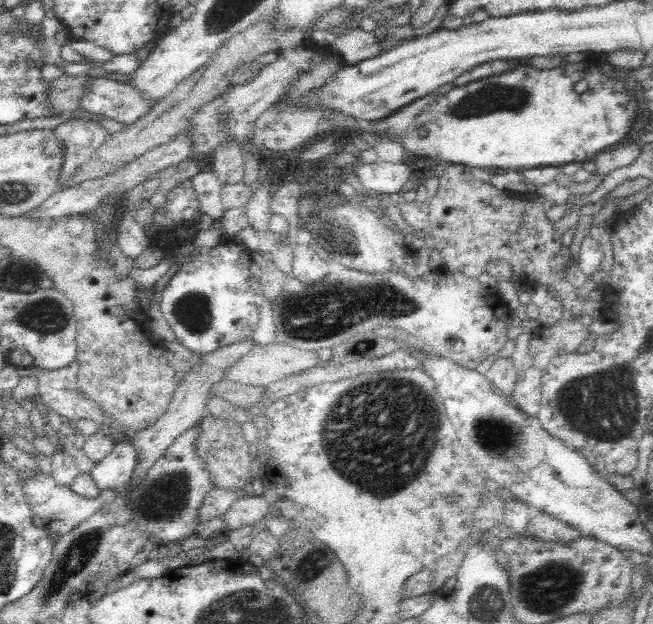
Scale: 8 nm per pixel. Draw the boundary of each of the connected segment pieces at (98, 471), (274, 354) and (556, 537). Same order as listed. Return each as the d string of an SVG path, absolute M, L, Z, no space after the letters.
M130 441L115 443L112 450L96 462L92 468L92 479L96 487L104 490L114 490L126 485L136 468L136 447Z
M278 343L267 345L255 344L252 346L249 354L246 354L241 360L236 362L230 369L225 371L222 380L228 382L238 382L238 384L256 384L256 386L268 386L268 384L274 384L276 380L282 380L291 375L298 374L302 370L307 370L312 367L321 365L321 359L316 351L304 351L298 347Z
M546 513L530 518L526 532L527 535L554 543L569 543L582 536L580 531Z

